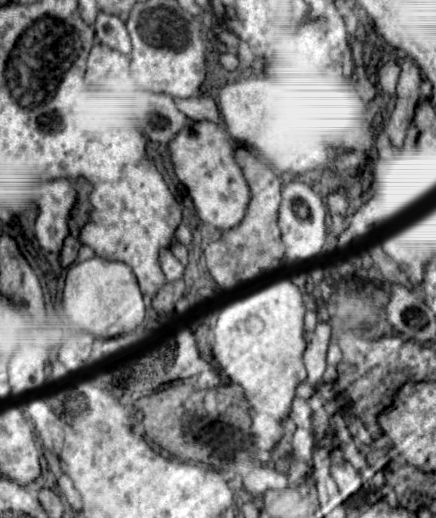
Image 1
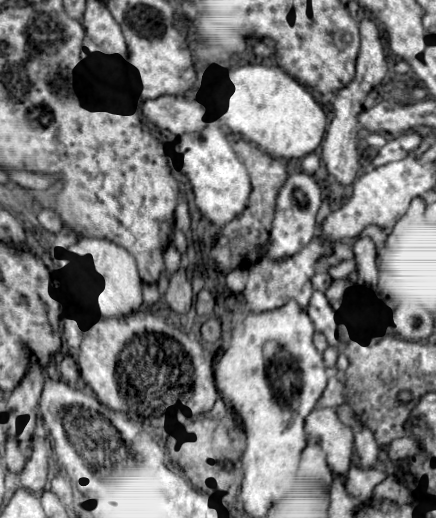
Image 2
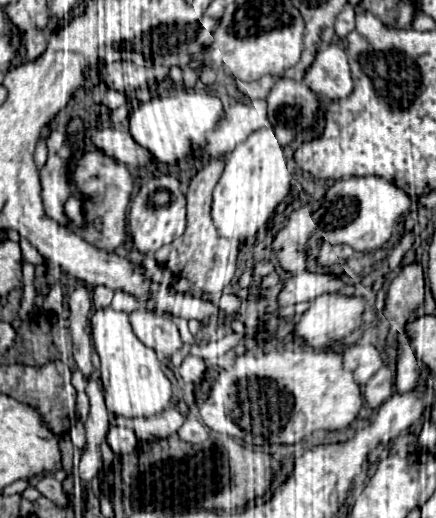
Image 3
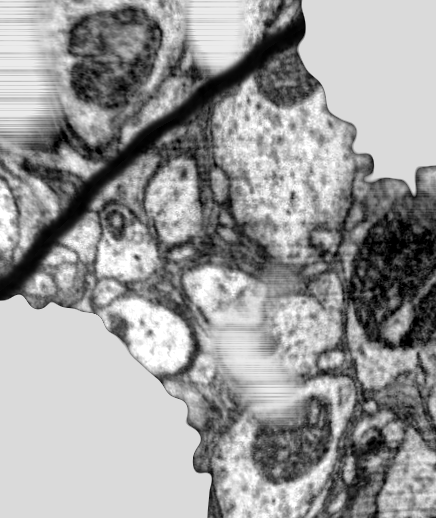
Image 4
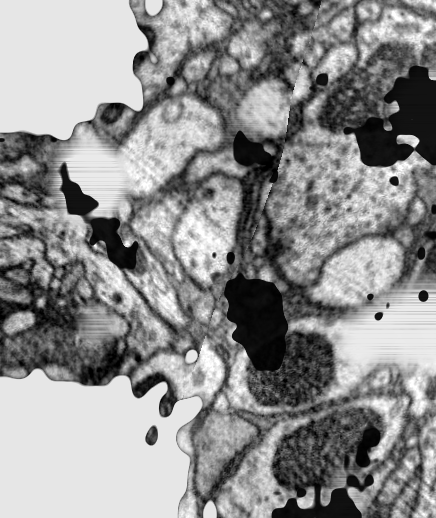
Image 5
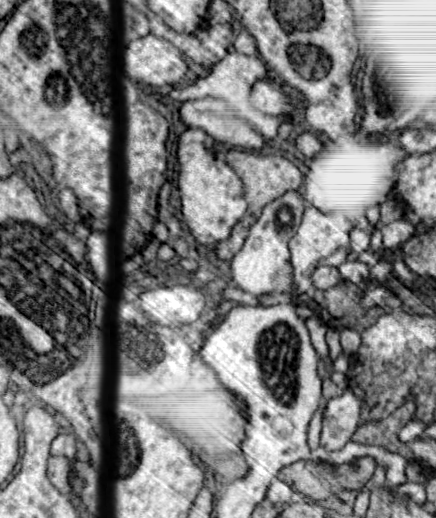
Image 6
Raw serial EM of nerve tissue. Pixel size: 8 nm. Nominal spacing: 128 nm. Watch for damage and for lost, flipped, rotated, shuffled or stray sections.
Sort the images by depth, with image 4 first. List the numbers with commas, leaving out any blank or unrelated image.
4, 6, 5, 2, 1, 3

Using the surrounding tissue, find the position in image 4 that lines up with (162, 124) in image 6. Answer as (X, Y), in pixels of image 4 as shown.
(223, 115)

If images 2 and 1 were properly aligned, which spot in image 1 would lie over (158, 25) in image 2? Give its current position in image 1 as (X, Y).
(169, 27)

